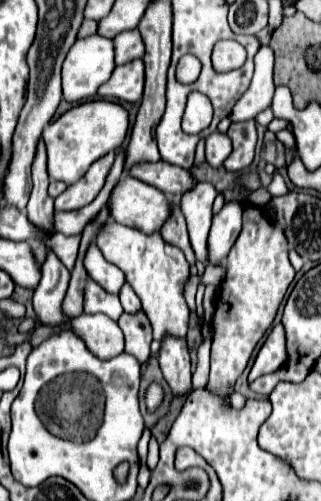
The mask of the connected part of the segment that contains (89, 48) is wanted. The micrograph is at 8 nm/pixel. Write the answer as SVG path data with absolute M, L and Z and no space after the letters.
M94 34L94 36L88 36L88 38L78 38L74 42L74 46L70 48L64 64L62 64L64 98L68 102L80 102L80 100L94 98L98 94L100 84L108 82L114 68L116 68L116 64L114 64L114 48L112 48L110 38L104 38L100 34Z

